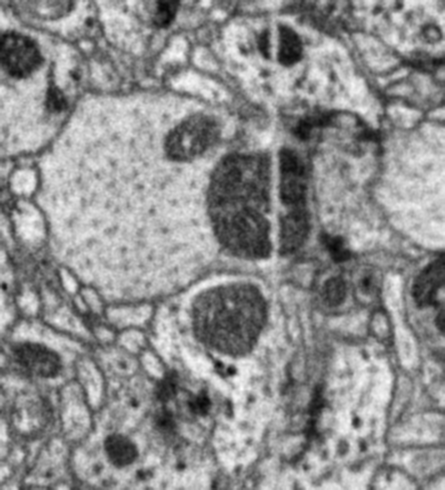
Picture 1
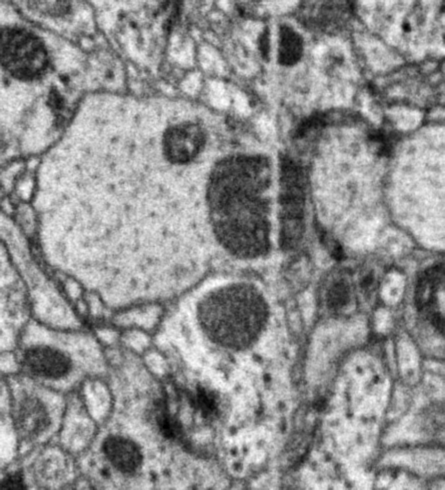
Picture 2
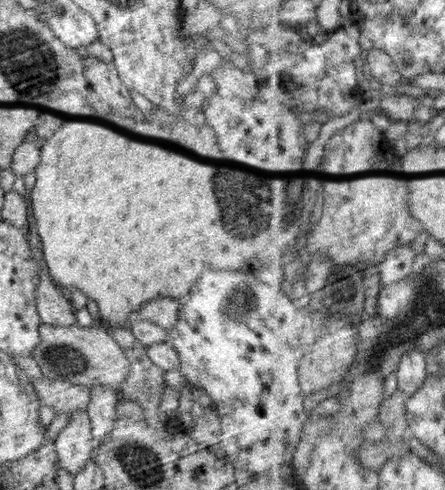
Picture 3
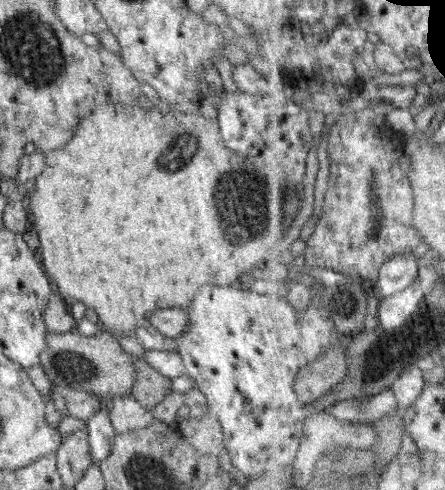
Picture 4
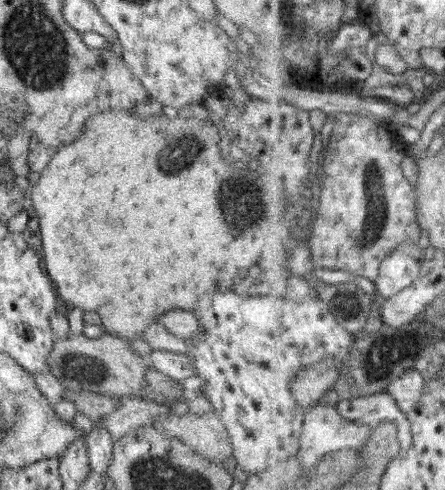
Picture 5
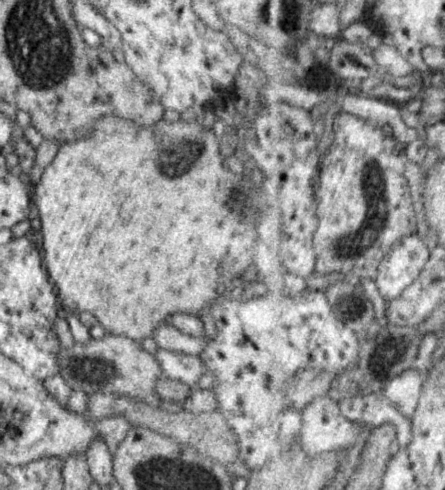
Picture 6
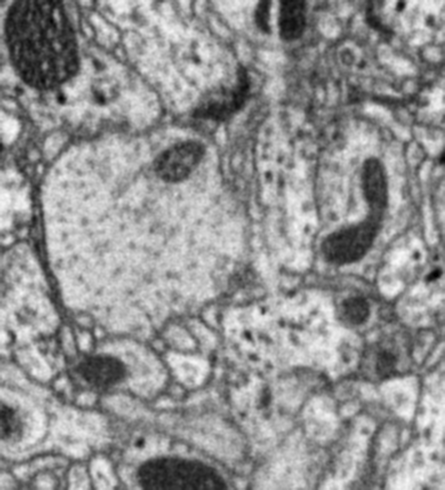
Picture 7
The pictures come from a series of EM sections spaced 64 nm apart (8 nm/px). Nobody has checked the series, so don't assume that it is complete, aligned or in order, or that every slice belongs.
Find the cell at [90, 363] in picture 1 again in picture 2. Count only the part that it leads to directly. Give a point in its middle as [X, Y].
[95, 393]

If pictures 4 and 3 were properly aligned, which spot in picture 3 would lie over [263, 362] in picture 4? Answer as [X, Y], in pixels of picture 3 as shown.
[264, 355]

